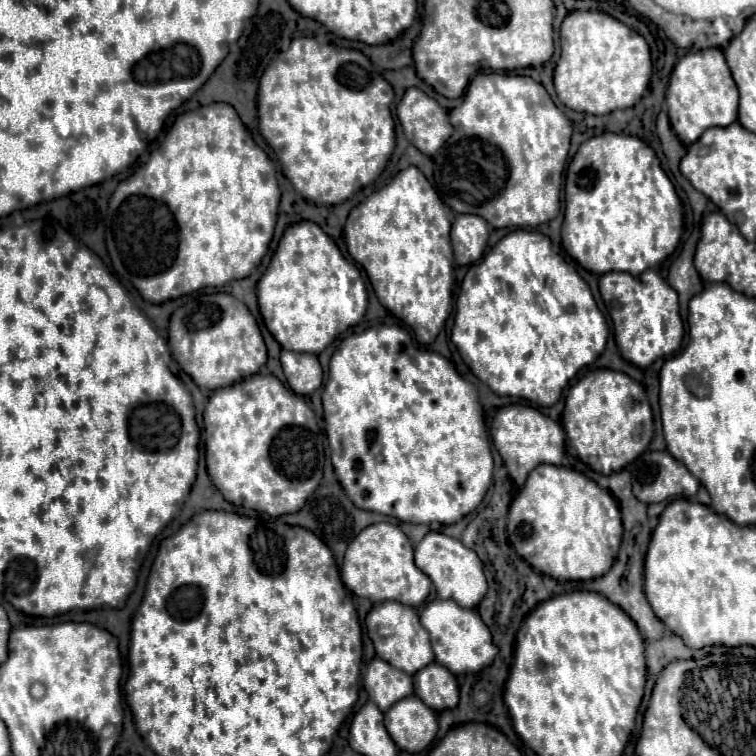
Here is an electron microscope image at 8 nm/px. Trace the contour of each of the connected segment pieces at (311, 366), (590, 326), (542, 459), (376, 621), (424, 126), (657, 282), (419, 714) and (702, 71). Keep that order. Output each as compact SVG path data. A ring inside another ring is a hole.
M283 350L281 366L289 388L297 396L307 396L315 392L323 382L323 370L315 354L299 354L299 352Z
M513 230L501 238L481 262L467 270L457 298L451 340L459 348L463 362L495 394L517 396L537 406L553 406L579 370L601 356L607 334L609 326L589 286L573 266L551 250L549 238L535 230Z
M511 404L511 406L499 408L491 422L491 438L493 438L493 446L501 454L505 468L517 488L525 486L525 478L539 464L559 466L563 460L563 454L565 454L563 426L557 424L555 420L551 420L549 416L543 416L539 410L535 410L531 406Z
M383 602L373 606L373 610L365 618L367 634L375 646L375 652L381 660L389 662L397 670L405 670L407 674L414 675L421 666L433 662L433 650L429 644L429 632L421 626L415 608L399 604L399 602Z
M409 88L397 106L407 140L425 156L433 156L453 134L447 110L419 88Z
M645 270L641 274L609 272L599 278L599 290L609 316L613 320L615 342L621 356L637 368L651 366L657 358L669 356L679 350L685 330L679 316L677 292L655 272Z
M417 696L395 702L385 712L385 728L393 742L405 752L425 750L437 736L437 714L429 710Z
M707 48L685 54L673 68L667 88L667 112L675 134L685 146L691 146L713 126L729 126L737 120L739 92L721 48Z

